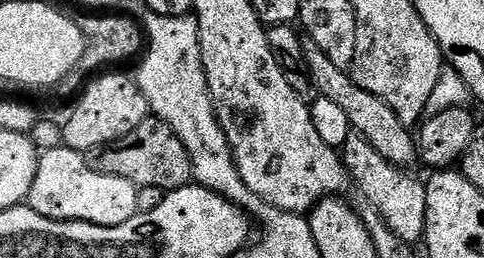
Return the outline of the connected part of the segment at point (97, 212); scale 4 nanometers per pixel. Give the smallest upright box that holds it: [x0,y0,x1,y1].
[26,145,138,226]

